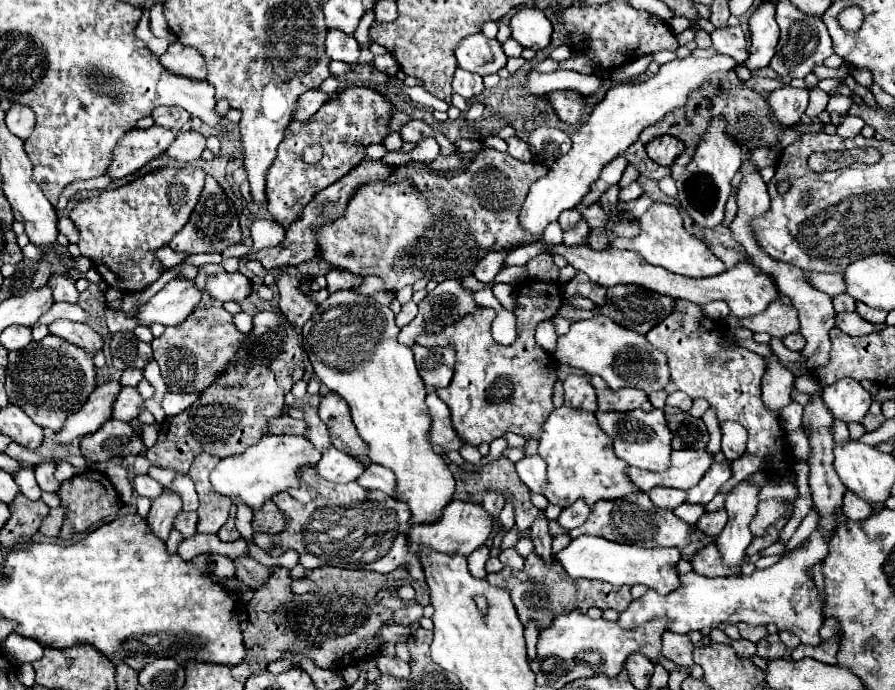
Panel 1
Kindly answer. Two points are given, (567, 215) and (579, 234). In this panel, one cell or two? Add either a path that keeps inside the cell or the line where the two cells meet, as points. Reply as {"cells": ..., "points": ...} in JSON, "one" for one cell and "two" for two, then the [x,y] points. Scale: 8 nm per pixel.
{"cells":"two","points":[[564,231],[576,226],[576,224],[578,224],[578,222],[583,218]]}

